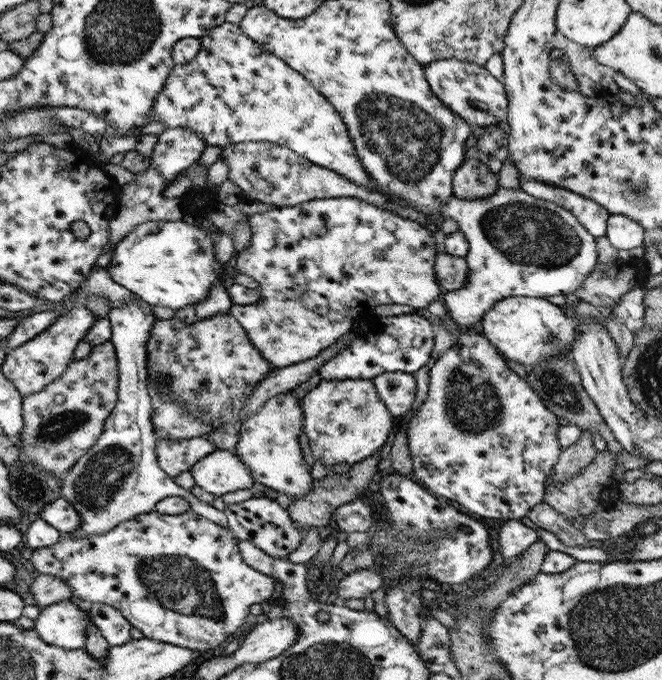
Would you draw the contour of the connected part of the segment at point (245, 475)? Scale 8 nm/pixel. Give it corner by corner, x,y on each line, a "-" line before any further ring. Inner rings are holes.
215,449
211,454
199,458
187,471
194,485
214,498
235,490
249,489
253,484
248,470
229,450

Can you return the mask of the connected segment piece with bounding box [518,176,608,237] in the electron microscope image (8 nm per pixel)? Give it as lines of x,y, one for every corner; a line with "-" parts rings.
521,176
518,178
518,183
519,188
529,196
554,202
557,206
568,210
591,236
600,237
605,234
608,212
590,198
560,186
551,186

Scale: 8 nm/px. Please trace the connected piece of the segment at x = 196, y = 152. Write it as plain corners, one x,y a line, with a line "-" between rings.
186,126
164,128
156,137
149,161
168,182
196,162
207,148
206,142

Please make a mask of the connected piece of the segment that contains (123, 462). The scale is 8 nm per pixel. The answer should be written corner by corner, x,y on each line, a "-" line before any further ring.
136,294
128,302
111,308
108,313
110,322
110,341
115,347
117,358
117,403
105,420
103,431
89,452
77,459
77,462
61,478
61,496
77,513
77,528
61,538
70,537
80,540
85,536
103,534
118,524
131,520
139,514
145,514
155,504
166,497
183,498
189,509
213,523
227,528
225,514
199,501
189,489
180,488
174,480
164,473
156,461
156,436
151,427
153,398
147,390
145,373
146,338
149,336
154,314
150,305
140,300

